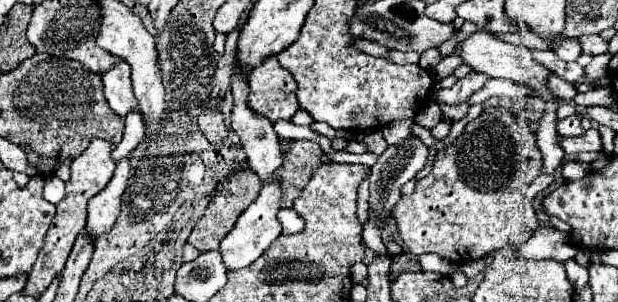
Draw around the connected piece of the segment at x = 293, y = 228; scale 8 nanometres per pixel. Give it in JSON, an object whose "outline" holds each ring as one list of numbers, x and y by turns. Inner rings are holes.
{"outline":[[281,209,277,217,283,225,283,235,295,235,295,233,303,231,303,227,305,227,303,219,293,209]]}

